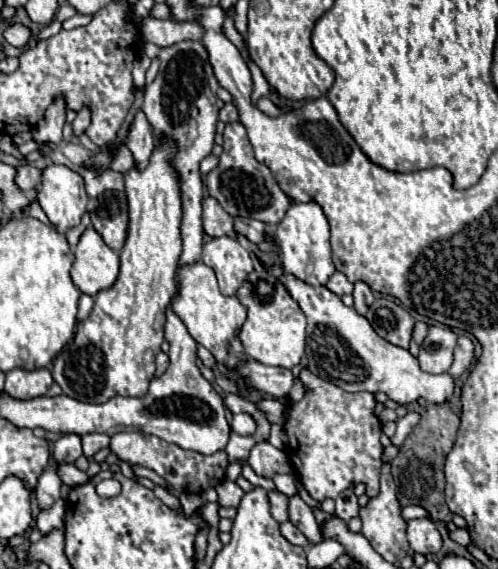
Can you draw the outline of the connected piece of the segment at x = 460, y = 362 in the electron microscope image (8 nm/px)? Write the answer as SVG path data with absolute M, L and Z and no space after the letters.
M460 336L458 338L458 344L454 348L454 364L448 370L448 374L452 378L458 378L470 366L472 356L474 356L474 344L472 344L472 340L466 338L466 336Z

